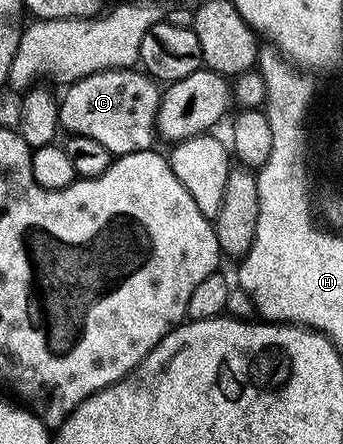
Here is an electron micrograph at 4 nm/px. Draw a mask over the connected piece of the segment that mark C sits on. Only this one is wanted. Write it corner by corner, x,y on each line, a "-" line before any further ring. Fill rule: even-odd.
136,68
103,70
71,83
59,99
60,124
68,134
98,140
113,156
153,149
161,87

